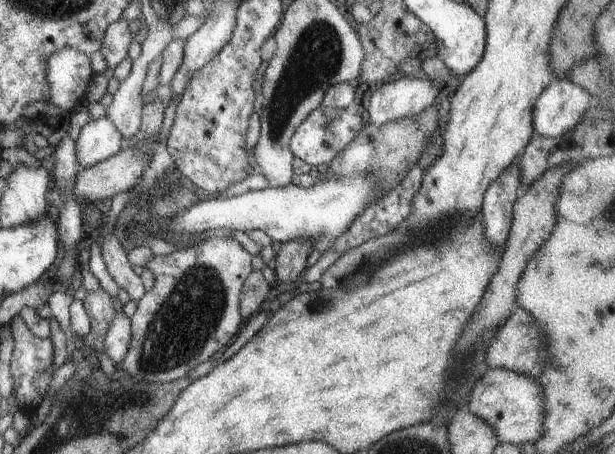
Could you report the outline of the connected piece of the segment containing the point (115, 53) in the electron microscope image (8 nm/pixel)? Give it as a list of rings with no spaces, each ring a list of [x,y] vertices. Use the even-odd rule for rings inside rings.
[[[124,18],[117,19],[105,31],[100,52],[104,55],[108,67],[115,69],[129,55],[128,50],[134,40],[128,27],[129,22]]]

